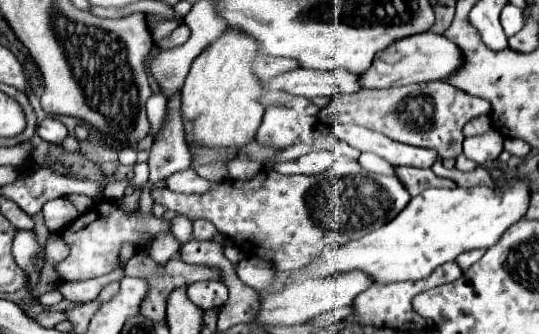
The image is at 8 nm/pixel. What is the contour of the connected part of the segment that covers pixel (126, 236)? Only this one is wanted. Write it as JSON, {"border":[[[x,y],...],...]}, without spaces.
{"border":[[[101,200],[93,206],[93,212],[79,216],[71,224],[71,228],[65,228],[59,234],[61,240],[71,249],[68,257],[61,264],[57,264],[57,274],[63,282],[75,282],[75,280],[103,276],[115,268],[113,262],[117,262],[117,258],[119,258],[119,246],[123,242],[131,242],[137,246],[143,232],[157,236],[159,232],[167,232],[167,230],[169,230],[169,222],[165,218],[155,218],[155,216],[143,218],[143,214],[139,210],[137,212],[123,212],[111,200],[109,202]]]}

